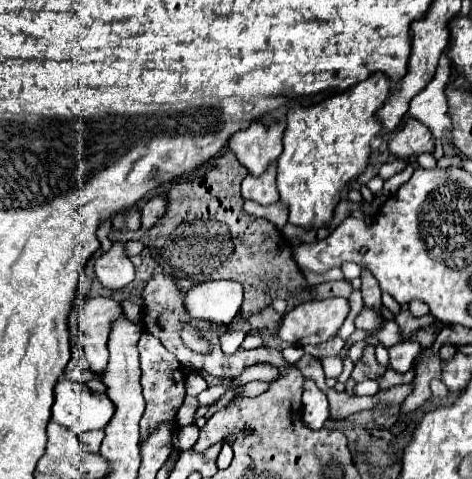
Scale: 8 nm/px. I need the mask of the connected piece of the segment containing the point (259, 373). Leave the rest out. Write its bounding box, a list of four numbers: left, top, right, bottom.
[230,364,280,388]

